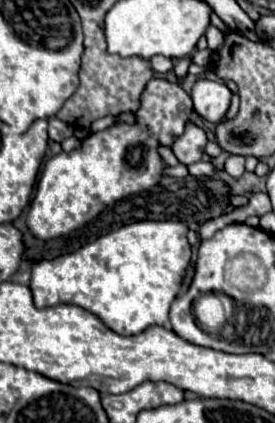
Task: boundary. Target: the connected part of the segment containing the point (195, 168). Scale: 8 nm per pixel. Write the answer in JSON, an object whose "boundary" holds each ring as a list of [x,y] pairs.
{"boundary":[[[197,161],[197,163],[191,163],[191,165],[187,167],[187,171],[189,171],[189,175],[193,175],[193,177],[205,177],[205,175],[213,175],[213,173],[215,173],[215,167],[213,167],[213,163]]]}

